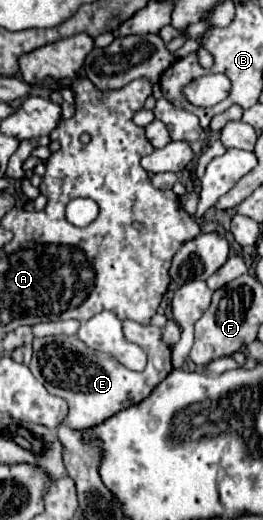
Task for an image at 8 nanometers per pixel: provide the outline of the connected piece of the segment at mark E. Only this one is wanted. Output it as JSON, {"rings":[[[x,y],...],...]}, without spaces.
{"rings":[[[130,319],[124,321],[124,335],[128,341],[140,345],[148,355],[148,365],[142,373],[126,369],[112,355],[90,349],[86,343],[76,339],[76,335],[56,335],[56,337],[36,337],[34,355],[30,361],[32,375],[48,389],[50,395],[62,397],[68,403],[68,415],[62,421],[70,429],[90,429],[118,411],[140,403],[146,399],[154,387],[166,379],[172,371],[170,347],[162,339],[162,329],[154,325],[138,325]]]}

